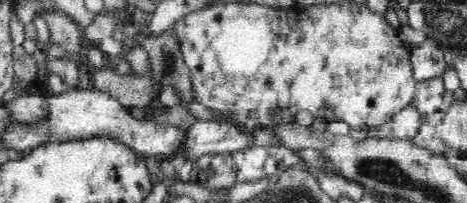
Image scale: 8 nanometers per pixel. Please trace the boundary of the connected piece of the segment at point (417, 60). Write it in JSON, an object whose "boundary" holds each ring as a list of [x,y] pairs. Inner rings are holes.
{"boundary":[[[425,39],[411,51],[411,66],[416,82],[441,77],[446,70],[449,57],[437,40]]]}

